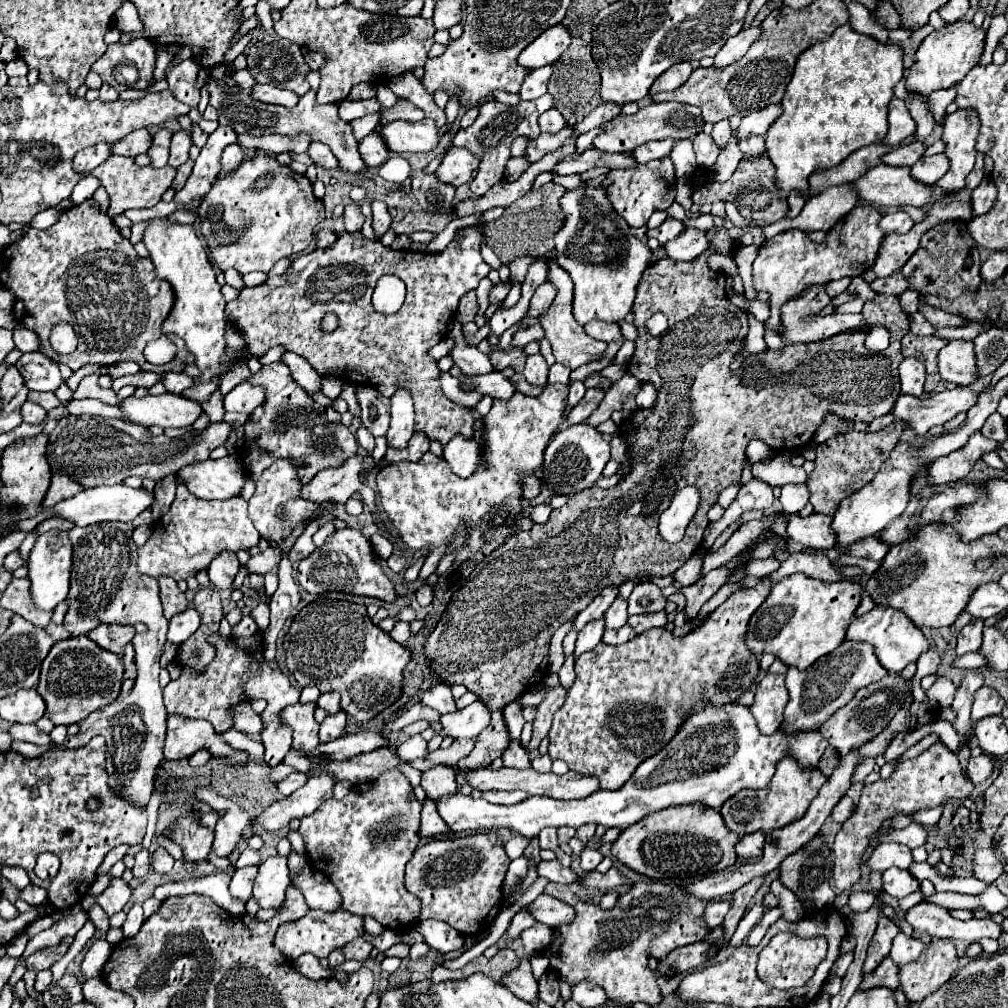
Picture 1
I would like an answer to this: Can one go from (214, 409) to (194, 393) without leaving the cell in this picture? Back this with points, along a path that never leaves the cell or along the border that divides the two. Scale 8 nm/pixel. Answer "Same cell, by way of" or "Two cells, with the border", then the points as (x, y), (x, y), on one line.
Two cells, with the border (201, 404), (205, 403), (207, 400), (210, 400), (211, 396), (218, 389), (220, 389)

